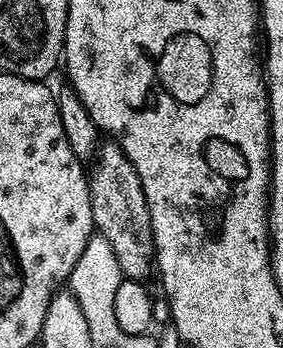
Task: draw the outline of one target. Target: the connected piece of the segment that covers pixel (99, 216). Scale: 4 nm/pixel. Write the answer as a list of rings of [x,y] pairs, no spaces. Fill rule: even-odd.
[[[107,142],[100,147],[95,170],[89,174],[91,186],[91,205],[93,206],[94,231],[109,242],[113,254],[117,258],[117,266],[124,277],[129,280],[146,281],[147,275],[152,275],[155,264],[155,239],[153,238],[153,222],[149,218],[149,206],[145,202],[145,190],[141,186],[141,178],[137,178],[137,170],[133,170],[133,164],[129,158],[119,149],[114,142]]]

